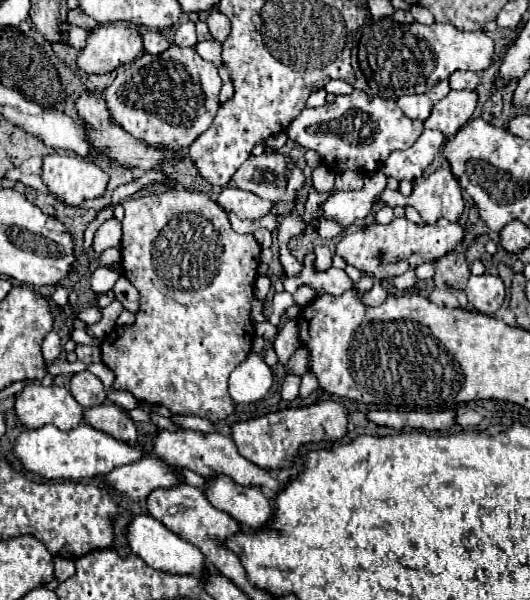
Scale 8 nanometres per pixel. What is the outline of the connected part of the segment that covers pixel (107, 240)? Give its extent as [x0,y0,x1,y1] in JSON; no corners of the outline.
[92,218,122,252]

